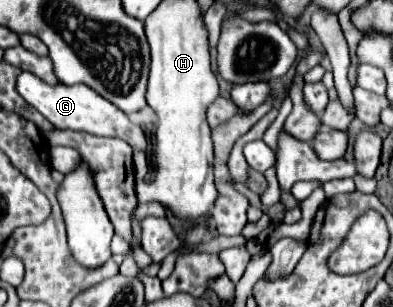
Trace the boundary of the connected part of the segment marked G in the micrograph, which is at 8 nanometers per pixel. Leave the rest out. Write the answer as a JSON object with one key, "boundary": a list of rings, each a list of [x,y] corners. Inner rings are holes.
{"boundary":[[[21,72],[17,78],[17,92],[23,96],[25,102],[29,102],[37,112],[41,112],[55,128],[65,128],[65,130],[83,130],[91,132],[95,136],[117,136],[123,138],[127,144],[137,146],[141,150],[147,150],[147,138],[143,130],[133,124],[123,110],[119,110],[115,104],[99,96],[95,90],[91,90],[85,84],[75,84],[75,86],[49,86],[43,80],[39,80],[31,72]]]}

